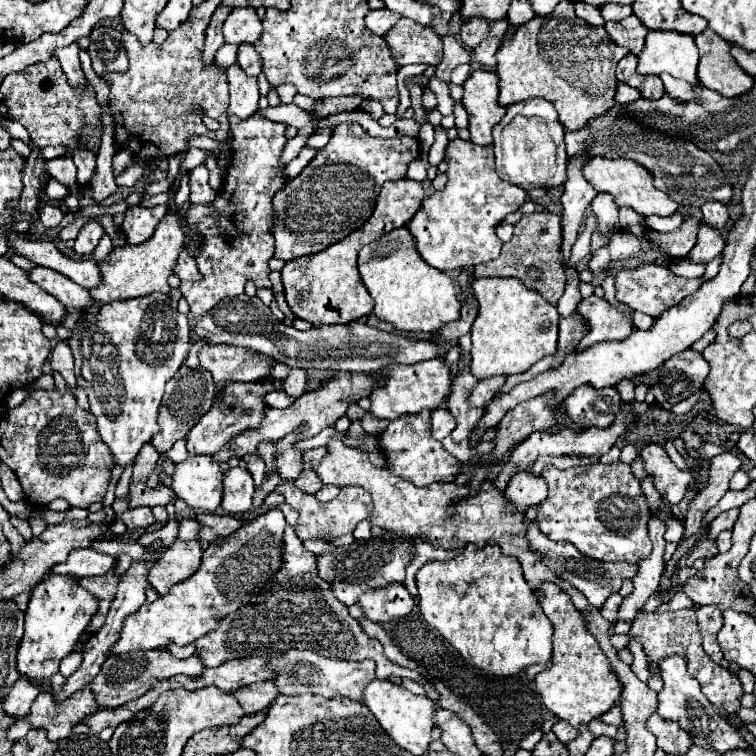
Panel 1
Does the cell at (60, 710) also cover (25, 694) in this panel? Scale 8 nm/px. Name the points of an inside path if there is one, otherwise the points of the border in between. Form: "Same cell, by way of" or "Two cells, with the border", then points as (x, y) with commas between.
Two cells, with the border (16, 719), (22, 719), (29, 715), (31, 705), (33, 704), (33, 701), (35, 701), (35, 699), (39, 696), (40, 692)

